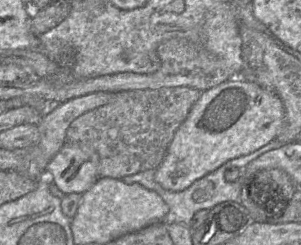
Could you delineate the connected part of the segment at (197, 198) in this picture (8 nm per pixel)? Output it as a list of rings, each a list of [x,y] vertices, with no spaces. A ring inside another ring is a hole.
[[[274,139],[254,152],[251,152],[247,155],[243,155],[225,162],[216,170],[208,173],[204,177],[193,182],[188,188],[178,192],[166,190],[155,181],[156,169],[146,170],[143,172],[139,172],[137,174],[125,176],[121,180],[127,184],[138,183],[143,187],[156,192],[164,200],[164,202],[169,207],[169,211],[167,215],[164,217],[162,223],[164,223],[165,225],[173,224],[173,223],[181,224],[190,229],[190,221],[193,215],[197,211],[202,209],[211,210],[217,204],[227,201],[239,202],[241,189],[242,189],[243,172],[241,177],[237,181],[228,182],[225,180],[224,177],[224,173],[227,169],[234,166],[243,170],[251,161],[257,159],[259,156],[263,155],[264,153],[274,150],[276,148],[280,148],[283,145],[284,145],[283,143],[281,143],[277,139]]]

